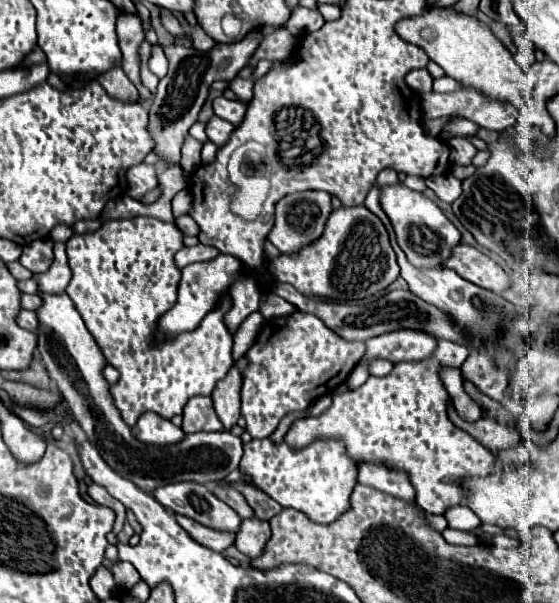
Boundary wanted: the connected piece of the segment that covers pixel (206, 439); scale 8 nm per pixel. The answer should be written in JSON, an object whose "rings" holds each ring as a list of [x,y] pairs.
{"rings":[[[40,292],[42,306],[36,310],[38,316],[38,352],[42,362],[58,386],[60,394],[64,396],[66,404],[74,412],[74,418],[88,434],[88,442],[102,454],[102,458],[134,482],[146,492],[152,492],[158,486],[174,484],[182,480],[192,480],[200,484],[220,482],[232,470],[238,468],[242,458],[242,440],[230,432],[196,432],[186,434],[182,442],[174,446],[150,446],[138,442],[130,428],[124,424],[122,416],[114,408],[114,402],[108,392],[108,384],[102,376],[102,368],[106,364],[102,350],[94,342],[92,334],[84,326],[82,316],[74,308],[74,302],[68,294],[44,294]]]}

